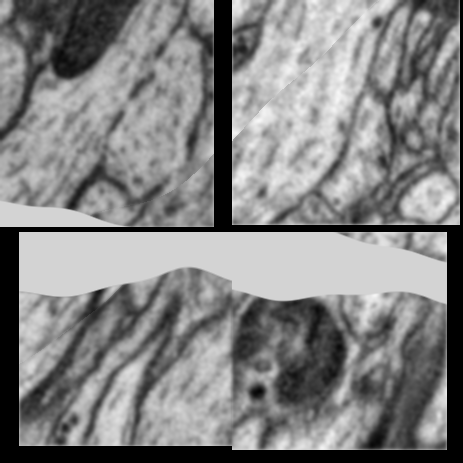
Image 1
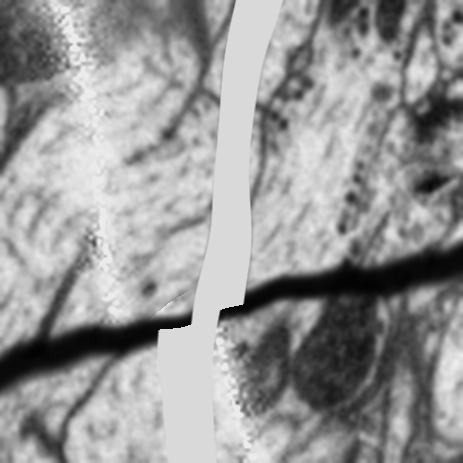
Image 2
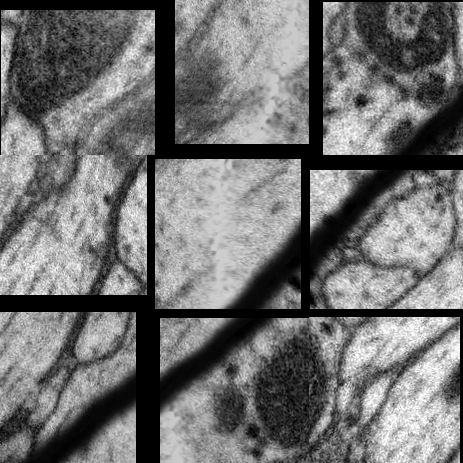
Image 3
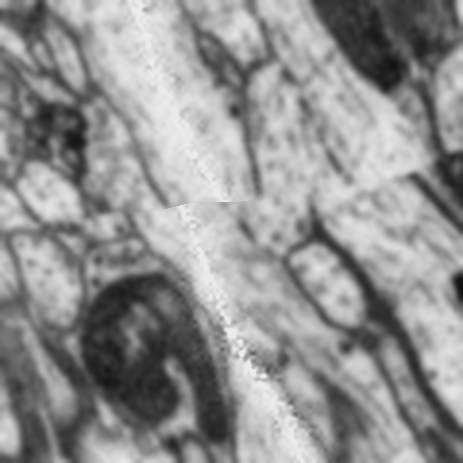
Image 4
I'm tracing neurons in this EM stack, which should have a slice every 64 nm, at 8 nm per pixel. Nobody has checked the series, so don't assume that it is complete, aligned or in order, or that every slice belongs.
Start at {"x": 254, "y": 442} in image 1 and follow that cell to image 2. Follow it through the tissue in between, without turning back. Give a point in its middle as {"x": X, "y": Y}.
{"x": 273, "y": 445}

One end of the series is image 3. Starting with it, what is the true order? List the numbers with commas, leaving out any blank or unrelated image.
3, 2, 4, 1

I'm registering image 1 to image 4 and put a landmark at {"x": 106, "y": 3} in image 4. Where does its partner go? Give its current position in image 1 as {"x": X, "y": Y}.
{"x": 337, "y": 14}

